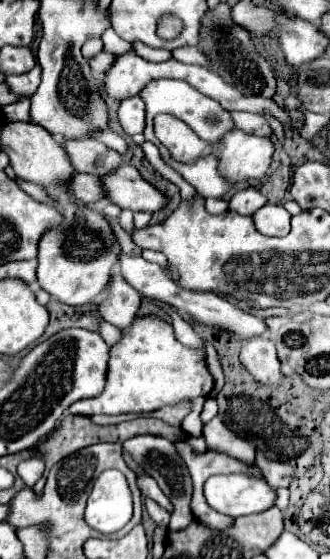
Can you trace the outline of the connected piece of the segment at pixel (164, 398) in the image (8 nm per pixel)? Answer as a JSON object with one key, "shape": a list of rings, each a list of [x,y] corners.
{"shape":[[[141,317],[141,319],[135,319],[133,325],[123,331],[123,339],[115,347],[111,347],[111,359],[109,359],[109,373],[107,373],[105,391],[95,399],[85,399],[85,401],[73,403],[69,407],[69,411],[75,413],[75,415],[87,415],[87,417],[97,415],[97,413],[105,413],[105,415],[151,413],[151,411],[161,409],[165,405],[173,407],[173,405],[179,405],[183,401],[189,401],[191,411],[183,419],[181,429],[185,429],[187,435],[201,435],[203,421],[201,421],[199,415],[201,415],[203,403],[205,403],[211,389],[213,389],[213,377],[211,377],[211,373],[207,369],[205,353],[203,351],[193,351],[193,349],[187,349],[185,345],[181,345],[173,335],[173,327],[169,323],[165,323],[163,319],[159,319],[159,317]]]}

